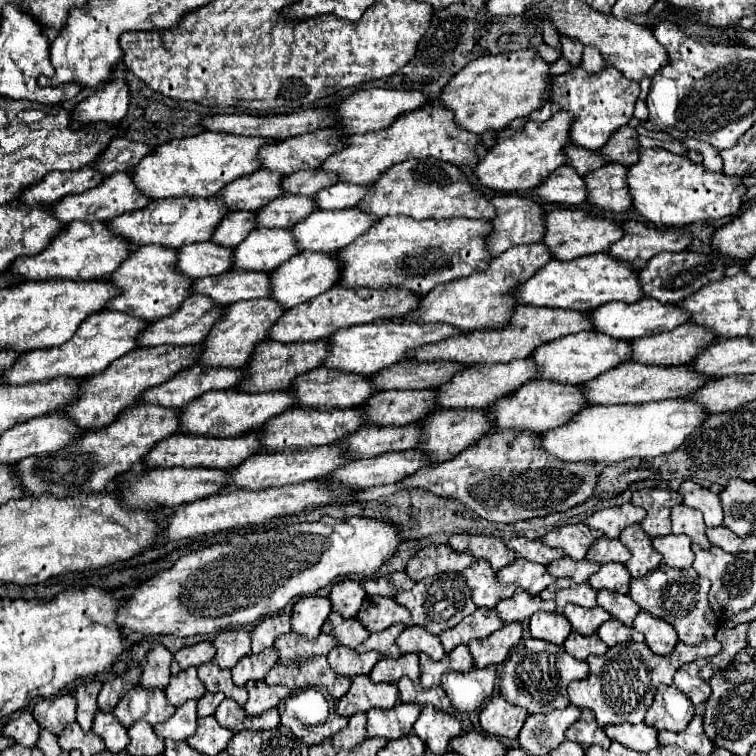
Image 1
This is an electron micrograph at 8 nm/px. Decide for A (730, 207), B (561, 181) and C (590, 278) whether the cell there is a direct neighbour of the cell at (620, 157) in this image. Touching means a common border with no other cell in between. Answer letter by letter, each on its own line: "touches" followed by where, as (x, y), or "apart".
A: touches (637, 159)
B: apart
C: apart

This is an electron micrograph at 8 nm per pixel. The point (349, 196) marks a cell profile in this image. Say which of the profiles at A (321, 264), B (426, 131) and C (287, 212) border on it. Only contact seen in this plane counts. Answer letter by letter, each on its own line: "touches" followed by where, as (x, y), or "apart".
A: apart
B: touches (353, 183)
C: touches (315, 201)

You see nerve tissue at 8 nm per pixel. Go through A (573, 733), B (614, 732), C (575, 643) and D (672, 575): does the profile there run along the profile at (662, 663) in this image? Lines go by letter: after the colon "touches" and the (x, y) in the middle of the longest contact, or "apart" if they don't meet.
A: touches (594, 715)
B: touches (624, 722)
C: touches (597, 655)
D: touches (696, 644)

